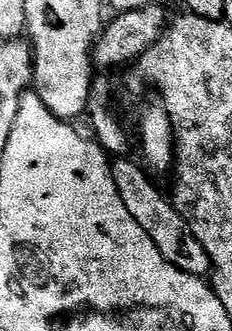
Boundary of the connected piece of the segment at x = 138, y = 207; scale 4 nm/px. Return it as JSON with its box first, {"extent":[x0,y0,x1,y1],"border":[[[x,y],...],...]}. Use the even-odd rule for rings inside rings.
{"extent":[112,158,211,277],"border":[[[117,158],[112,161],[113,177],[119,194],[123,198],[123,204],[127,206],[127,210],[131,210],[131,216],[135,218],[135,222],[139,222],[139,226],[143,226],[143,230],[147,230],[147,234],[155,242],[159,254],[163,254],[163,258],[167,258],[167,262],[171,262],[179,270],[192,276],[208,277],[211,272],[211,263],[207,250],[203,250],[199,238],[195,238],[195,234],[191,234],[187,222],[173,207],[172,199],[166,193],[164,196],[149,181],[150,173],[140,163],[138,164],[132,164],[129,158]]]}

